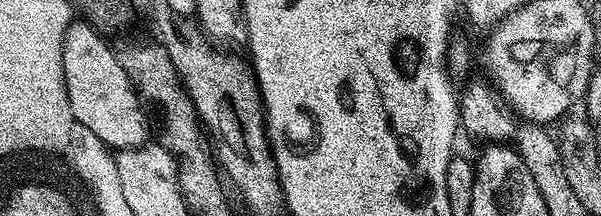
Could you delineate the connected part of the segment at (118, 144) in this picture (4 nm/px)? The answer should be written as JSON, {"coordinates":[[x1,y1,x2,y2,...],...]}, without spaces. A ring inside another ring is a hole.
{"coordinates":[[76,18,66,30,66,38,62,42,66,94,70,98,72,116,81,129,90,132,99,143,108,145,112,150,143,148,149,143,150,136,148,136,148,116,144,113,145,105,142,103,142,97,133,88,130,78,126,78,126,70,122,70,113,45,108,45,99,35,103,36,89,21]]}

